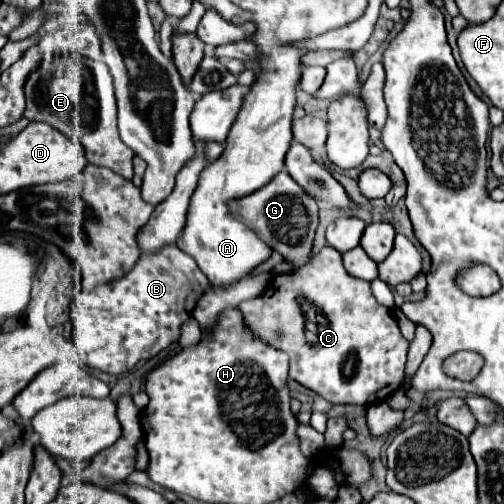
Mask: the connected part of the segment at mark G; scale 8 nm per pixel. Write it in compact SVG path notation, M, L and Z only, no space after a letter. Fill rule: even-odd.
M286 172L276 174L266 186L258 188L256 192L230 200L228 210L236 220L244 222L272 250L278 250L294 266L302 266L310 258L312 240L318 226L318 206L316 200L304 194L304 190L300 190L300 186L296 186L296 182Z

